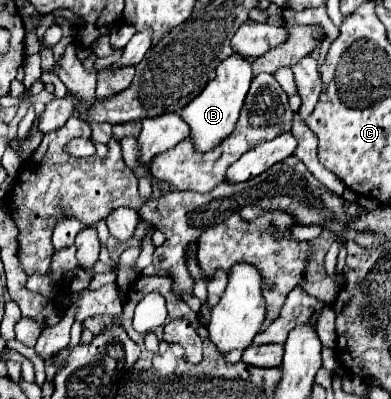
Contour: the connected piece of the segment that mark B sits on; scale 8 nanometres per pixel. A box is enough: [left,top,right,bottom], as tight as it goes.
[181,54,253,152]

